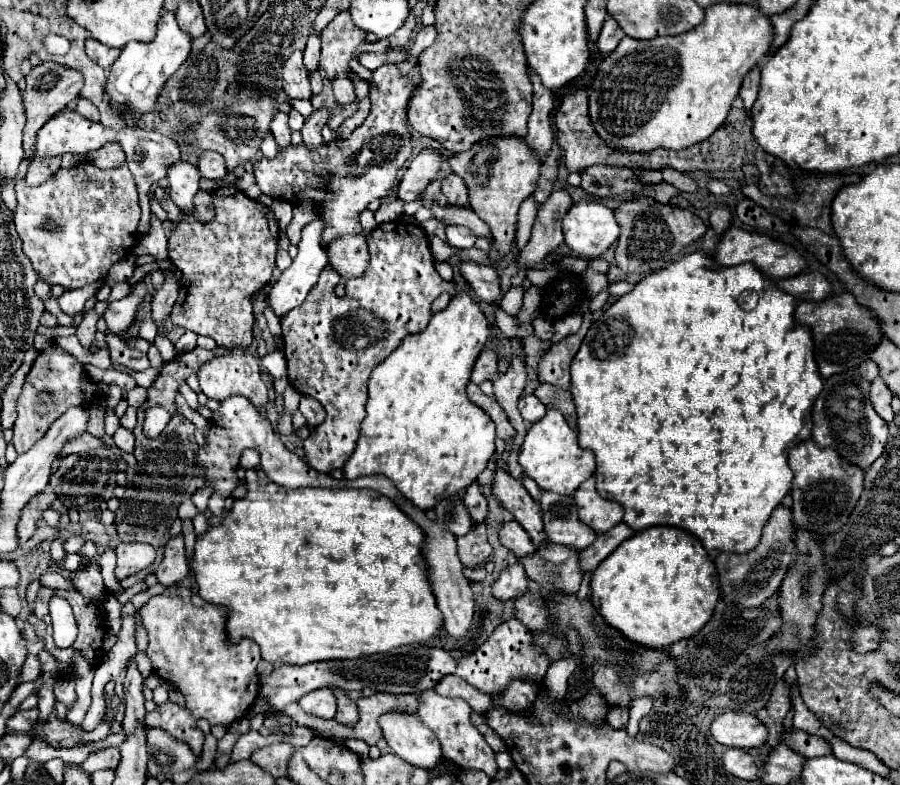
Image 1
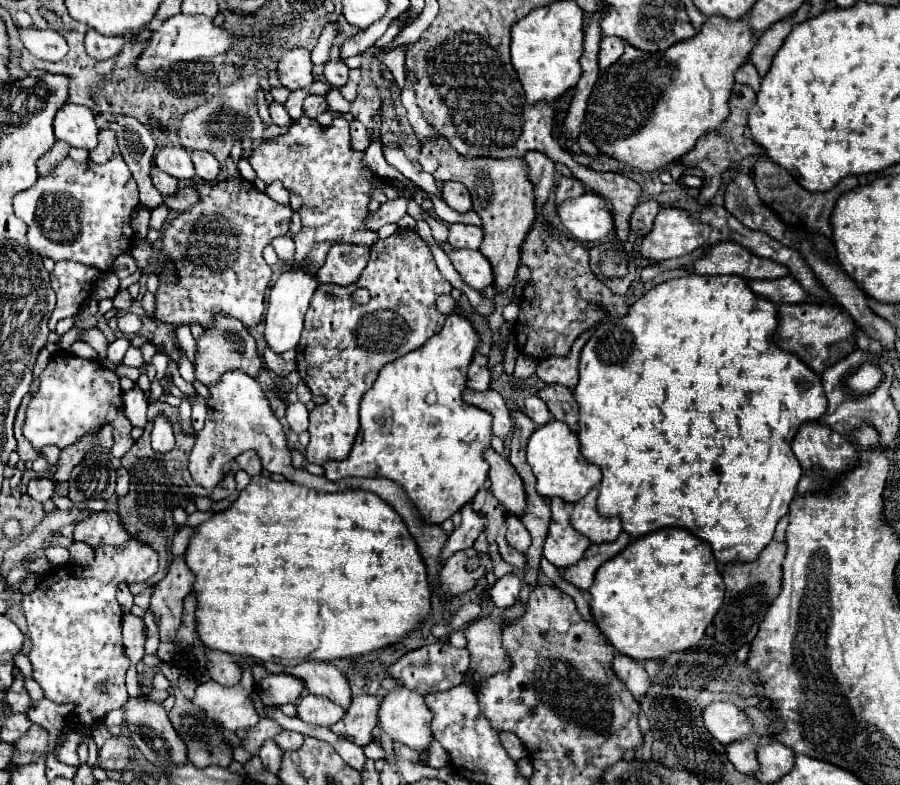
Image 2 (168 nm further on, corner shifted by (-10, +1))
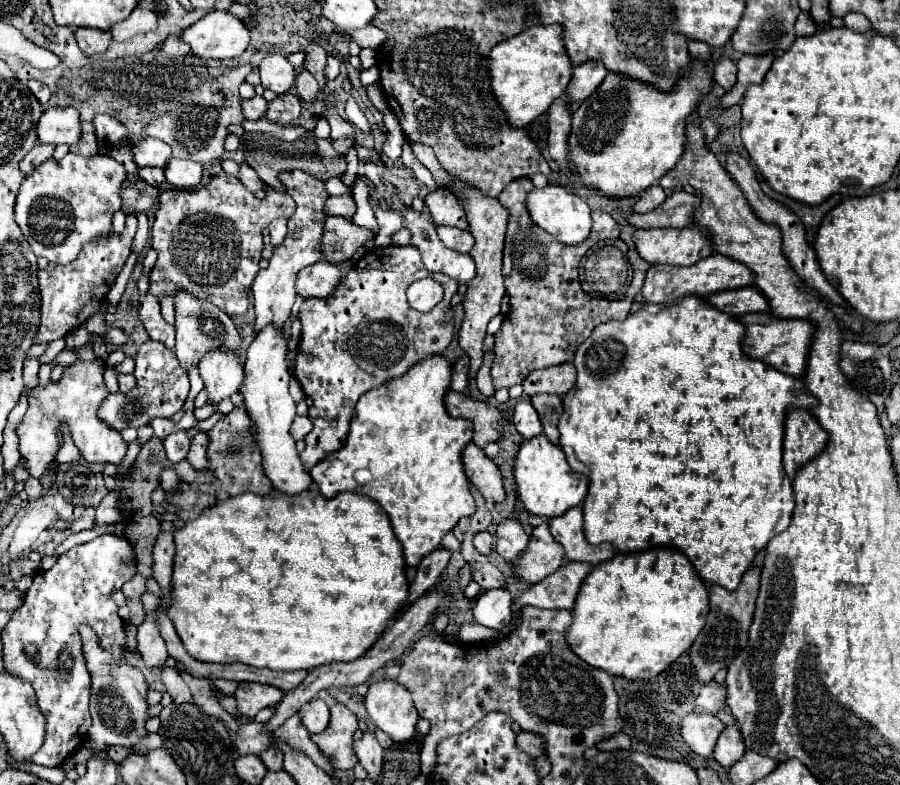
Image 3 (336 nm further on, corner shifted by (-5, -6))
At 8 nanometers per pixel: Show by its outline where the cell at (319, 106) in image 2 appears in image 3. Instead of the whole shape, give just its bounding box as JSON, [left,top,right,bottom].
[295,70,319,102]

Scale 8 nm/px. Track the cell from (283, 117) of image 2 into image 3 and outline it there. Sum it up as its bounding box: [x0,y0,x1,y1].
[241,96,267,120]

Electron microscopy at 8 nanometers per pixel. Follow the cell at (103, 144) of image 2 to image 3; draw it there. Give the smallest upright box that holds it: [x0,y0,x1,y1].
[69,122,97,158]

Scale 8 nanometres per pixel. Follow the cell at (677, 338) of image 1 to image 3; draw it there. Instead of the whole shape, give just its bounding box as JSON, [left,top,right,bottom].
[559,296,817,590]

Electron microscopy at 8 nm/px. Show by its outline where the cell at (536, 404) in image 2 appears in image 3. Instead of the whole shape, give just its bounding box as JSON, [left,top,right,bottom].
[513,400,543,438]

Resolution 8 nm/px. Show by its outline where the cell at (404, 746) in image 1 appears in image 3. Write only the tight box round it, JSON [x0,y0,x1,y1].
[365,680,419,744]

